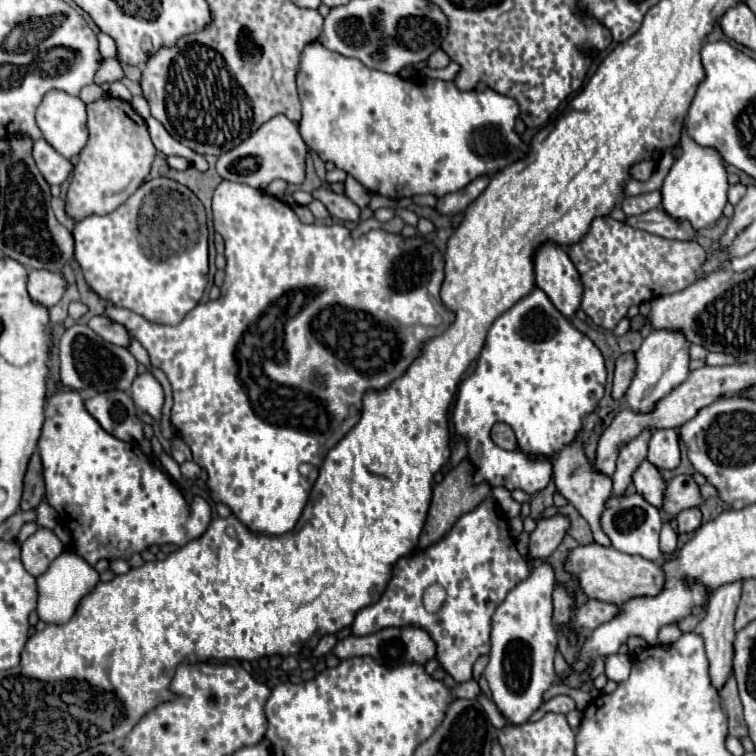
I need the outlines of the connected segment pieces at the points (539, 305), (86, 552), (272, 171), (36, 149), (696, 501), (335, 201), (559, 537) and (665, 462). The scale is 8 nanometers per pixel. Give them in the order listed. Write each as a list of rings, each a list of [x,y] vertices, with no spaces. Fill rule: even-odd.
[[[539,289],[519,299],[511,309],[495,319],[477,359],[477,369],[459,385],[453,407],[453,429],[457,439],[467,441],[467,461],[473,465],[473,483],[489,483],[491,487],[505,487],[509,491],[521,489],[529,495],[543,491],[553,475],[553,463],[535,463],[531,457],[545,453],[555,455],[567,443],[575,441],[583,427],[583,417],[593,413],[605,391],[605,363],[601,351],[593,341],[577,331],[565,315],[561,315],[551,299]],[[503,421],[511,425],[517,435],[519,451],[499,449],[491,441],[491,427]]]
[[[59,391],[49,397],[37,449],[43,459],[47,501],[59,513],[59,523],[71,531],[73,551],[89,565],[95,565],[99,559],[129,559],[133,553],[141,553],[151,545],[187,545],[189,541],[199,539],[209,527],[211,507],[207,507],[207,501],[203,497],[193,497],[193,503],[187,503],[175,481],[153,467],[137,443],[125,443],[109,435],[97,419],[85,411],[77,391]]]
[[[277,115],[263,123],[249,139],[217,159],[217,173],[223,179],[247,183],[259,191],[265,191],[273,179],[283,179],[287,183],[303,183],[305,179],[305,155],[307,145],[299,135],[299,129],[285,115]]]
[[[39,139],[33,143],[33,157],[41,175],[49,185],[61,185],[73,169],[69,159],[59,155],[45,139]]]
[[[675,475],[667,481],[665,493],[663,493],[663,505],[661,511],[667,517],[675,517],[679,511],[689,507],[699,507],[703,503],[703,497],[699,493],[697,483],[691,475]]]
[[[325,187],[315,189],[311,195],[315,199],[319,199],[335,219],[341,219],[341,221],[357,221],[359,219],[359,207],[345,195],[337,195]]]
[[[555,515],[537,523],[533,533],[529,535],[527,557],[529,559],[547,559],[557,545],[563,541],[569,527],[569,519],[563,515]]]
[[[655,429],[649,441],[647,459],[657,469],[675,469],[679,465],[679,439],[675,429]]]

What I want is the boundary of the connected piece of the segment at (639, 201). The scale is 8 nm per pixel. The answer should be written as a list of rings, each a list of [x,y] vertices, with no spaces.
[[[651,191],[651,193],[643,193],[637,197],[627,197],[621,201],[621,209],[625,215],[641,215],[649,209],[655,209],[661,205],[661,191]]]

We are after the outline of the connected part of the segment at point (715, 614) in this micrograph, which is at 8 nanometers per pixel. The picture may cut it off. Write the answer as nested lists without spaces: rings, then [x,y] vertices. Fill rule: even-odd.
[[[729,583],[719,587],[709,599],[705,619],[695,629],[695,633],[701,635],[705,641],[705,651],[709,659],[709,675],[717,689],[721,689],[721,683],[725,683],[725,679],[729,677],[729,671],[733,669],[733,639],[735,639],[733,619],[735,619],[735,609],[739,605],[739,599],[741,599],[741,583]]]

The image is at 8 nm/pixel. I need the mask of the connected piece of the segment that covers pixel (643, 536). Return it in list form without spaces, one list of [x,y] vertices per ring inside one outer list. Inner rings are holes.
[[[639,493],[621,495],[621,497],[611,495],[605,501],[605,509],[601,513],[601,529],[611,539],[611,547],[615,547],[617,551],[629,553],[629,555],[639,555],[639,557],[649,559],[649,561],[661,561],[663,559],[663,553],[659,551],[659,529],[661,529],[661,525],[663,525],[661,523],[661,511],[657,507],[653,507],[651,503],[647,503]],[[625,511],[633,513],[633,521],[629,523],[629,527],[625,531],[619,531],[617,517]]]

